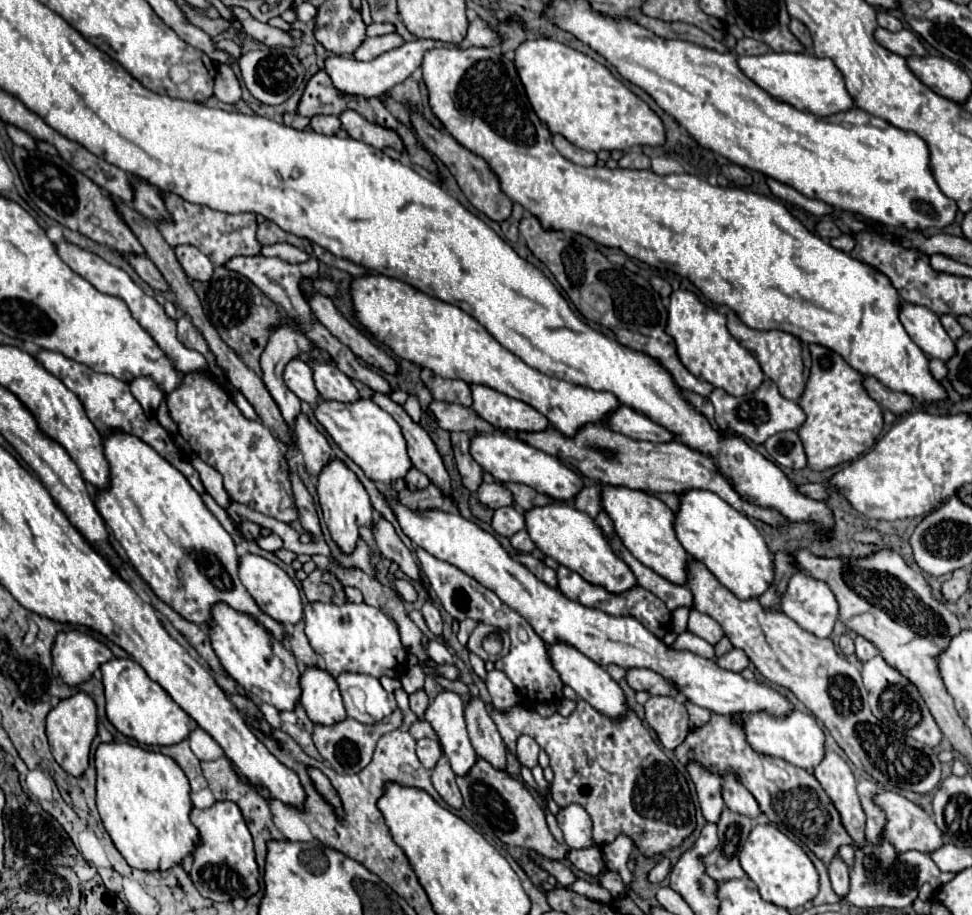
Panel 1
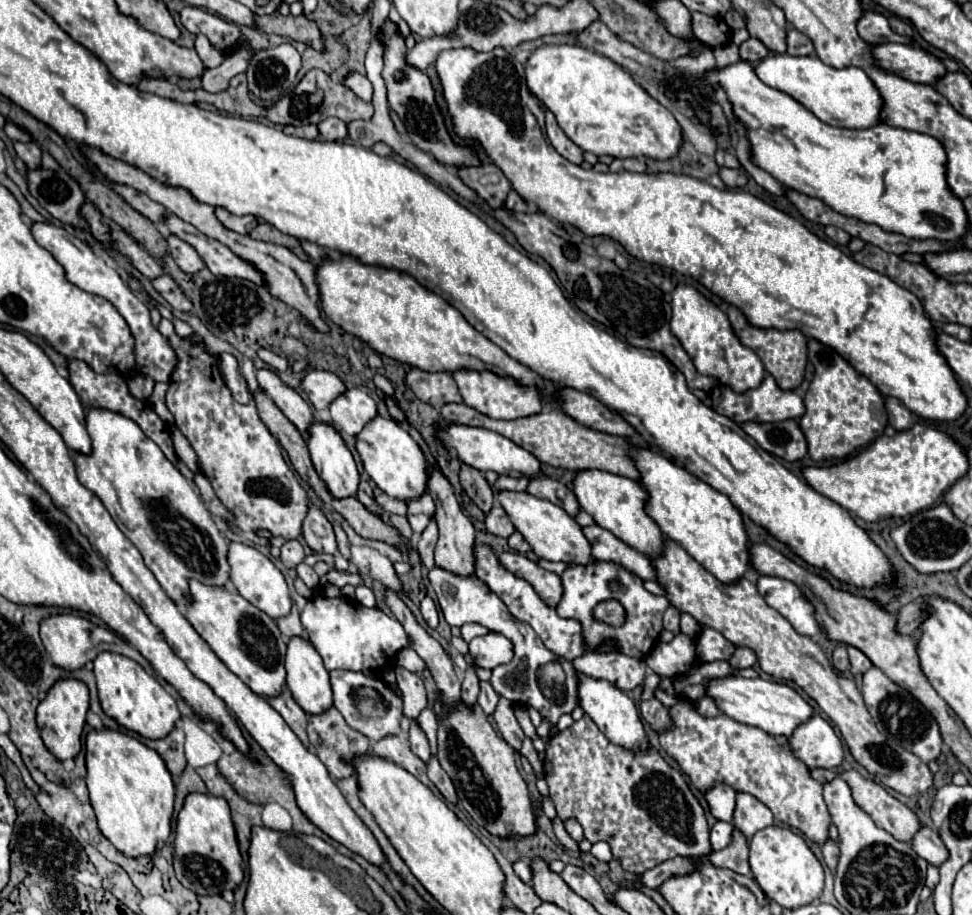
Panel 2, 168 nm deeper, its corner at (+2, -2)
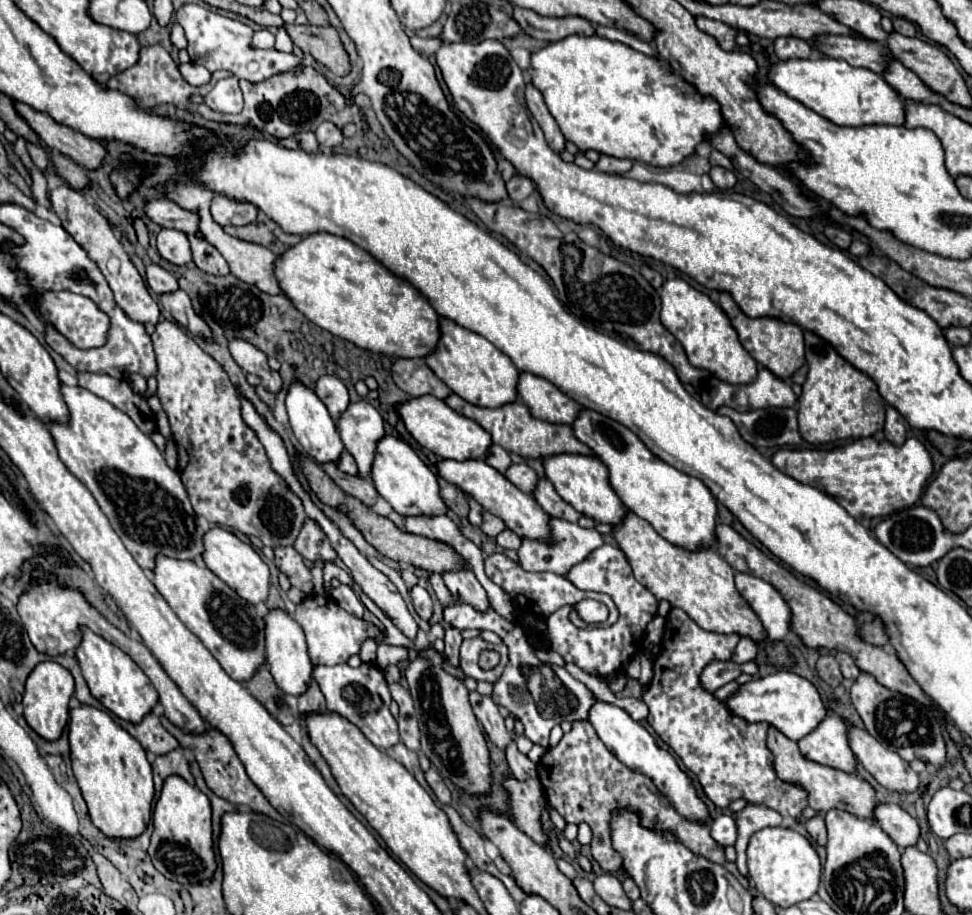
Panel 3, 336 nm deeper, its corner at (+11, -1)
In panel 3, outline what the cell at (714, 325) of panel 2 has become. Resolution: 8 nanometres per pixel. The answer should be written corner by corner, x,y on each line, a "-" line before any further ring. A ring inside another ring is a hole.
668,279
662,287
662,325
682,343
688,361
706,369
726,383
752,383
758,373
756,361
740,345
736,331
732,329
724,311
710,301
708,295
690,287
684,279

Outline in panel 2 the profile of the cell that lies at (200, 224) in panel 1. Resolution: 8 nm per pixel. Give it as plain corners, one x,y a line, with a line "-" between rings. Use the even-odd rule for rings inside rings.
217,208
217,218
219,218
227,228
231,228
233,232
243,232
243,234
247,234
247,232
255,226
255,216
235,216
235,214
231,214
231,212
225,210
225,208

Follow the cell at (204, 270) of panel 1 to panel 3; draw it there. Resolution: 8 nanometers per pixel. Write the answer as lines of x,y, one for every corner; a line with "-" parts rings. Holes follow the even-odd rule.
160,229
158,253
174,265
186,265
192,261
190,243
188,243
186,235
182,231
174,231
174,229

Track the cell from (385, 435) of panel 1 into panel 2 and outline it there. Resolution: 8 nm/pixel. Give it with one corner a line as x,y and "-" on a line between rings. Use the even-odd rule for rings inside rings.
377,416
363,428
363,432
357,436
357,452
363,460
363,466
371,480
391,498
409,502
417,500
427,492
427,480
429,480
429,466
427,458
417,446
417,442
397,426
393,420
385,420

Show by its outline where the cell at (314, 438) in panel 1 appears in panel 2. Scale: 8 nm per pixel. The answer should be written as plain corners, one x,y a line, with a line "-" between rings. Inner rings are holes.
267,368
257,370
257,380
265,394
277,404
277,408
299,428
303,438
307,438
307,428
313,422
313,408
301,398
301,394

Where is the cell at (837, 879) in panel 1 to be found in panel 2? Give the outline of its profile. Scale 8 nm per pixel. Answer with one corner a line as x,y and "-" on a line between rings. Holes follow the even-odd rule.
827,838
827,842
823,844
823,858
825,858
827,866
829,866
831,870
835,870
837,858
839,858
839,846
837,846
837,842
833,842
831,838

